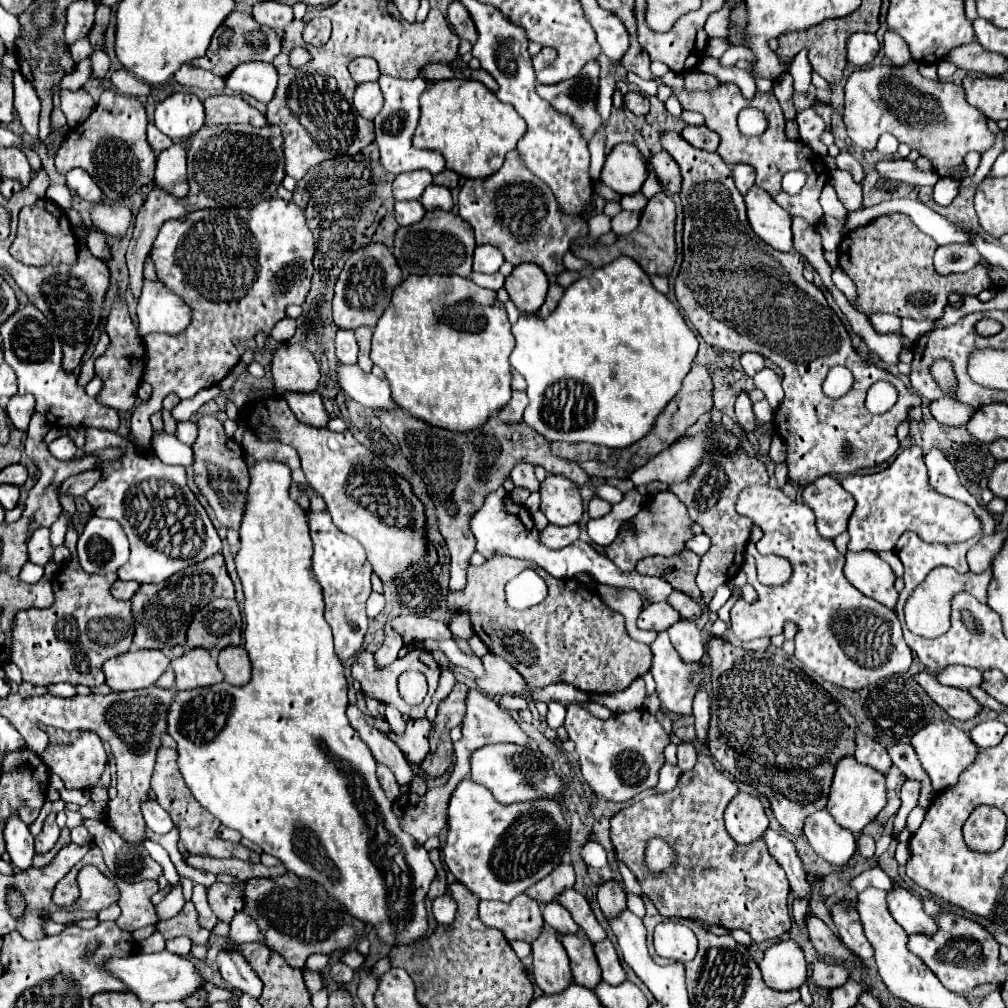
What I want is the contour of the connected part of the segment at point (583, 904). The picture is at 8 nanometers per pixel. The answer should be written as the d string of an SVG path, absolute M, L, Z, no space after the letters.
M570 888L570 890L564 890L558 896L558 902L572 914L574 922L586 932L586 936L592 942L600 942L600 940L606 938L606 930L598 924L594 912L590 908L590 902L584 898L584 894L580 894L578 890Z

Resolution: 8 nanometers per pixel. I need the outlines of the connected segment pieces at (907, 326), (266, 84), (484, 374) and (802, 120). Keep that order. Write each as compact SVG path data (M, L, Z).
M908 318L902 320L902 334L908 336L910 340L918 340L920 336L932 332L934 328L936 328L934 320L920 320L920 322L914 322L914 320L908 320Z
M248 62L248 64L236 66L228 74L226 88L232 92L248 94L248 96L256 98L258 102L268 104L274 96L276 80L278 80L278 74L276 74L276 68L272 64Z
M424 274L424 276L408 276L394 290L390 306L386 308L386 312L382 314L382 318L378 320L378 324L374 328L370 358L372 358L372 362L376 366L380 366L386 372L386 378L388 378L390 388L392 388L392 400L396 402L396 406L400 406L402 410L410 412L418 420L424 420L426 424L432 424L436 428L444 428L444 430L450 430L450 432L470 432L474 428L480 428L480 424L488 422L496 412L500 412L500 408L504 408L504 404L508 404L510 392L512 392L512 388L510 388L512 372L510 372L508 356L510 356L512 348L514 348L514 340L512 340L512 332L510 332L510 322L508 322L504 304L496 298L494 290L480 288L470 278L460 278L460 276L426 276Z
M806 108L802 112L796 114L796 122L798 124L799 137L804 144L808 144L816 154L826 156L826 146L820 142L820 134L824 132L824 122L822 118L816 114L814 108Z

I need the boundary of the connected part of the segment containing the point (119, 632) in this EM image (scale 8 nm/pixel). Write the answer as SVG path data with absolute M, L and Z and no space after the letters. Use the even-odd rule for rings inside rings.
M66 534L64 544L70 548L72 560L68 564L60 566L58 572L54 574L54 580L52 580L52 588L54 588L54 596L56 596L54 604L44 610L32 608L32 610L20 610L16 614L14 634L12 634L12 662L22 670L24 682L40 684L40 686L72 682L72 684L84 684L84 686L94 688L94 686L104 684L104 672L102 672L104 660L116 658L130 650L132 636L134 636L134 626L130 626L134 622L130 602L116 600L110 594L110 588L116 582L116 574L92 576L80 568L80 562L76 556L76 538L78 538L76 534L72 534L72 536Z

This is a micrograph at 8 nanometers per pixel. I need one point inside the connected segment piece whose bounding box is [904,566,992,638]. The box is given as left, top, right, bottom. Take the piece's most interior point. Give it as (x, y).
(927, 611)

